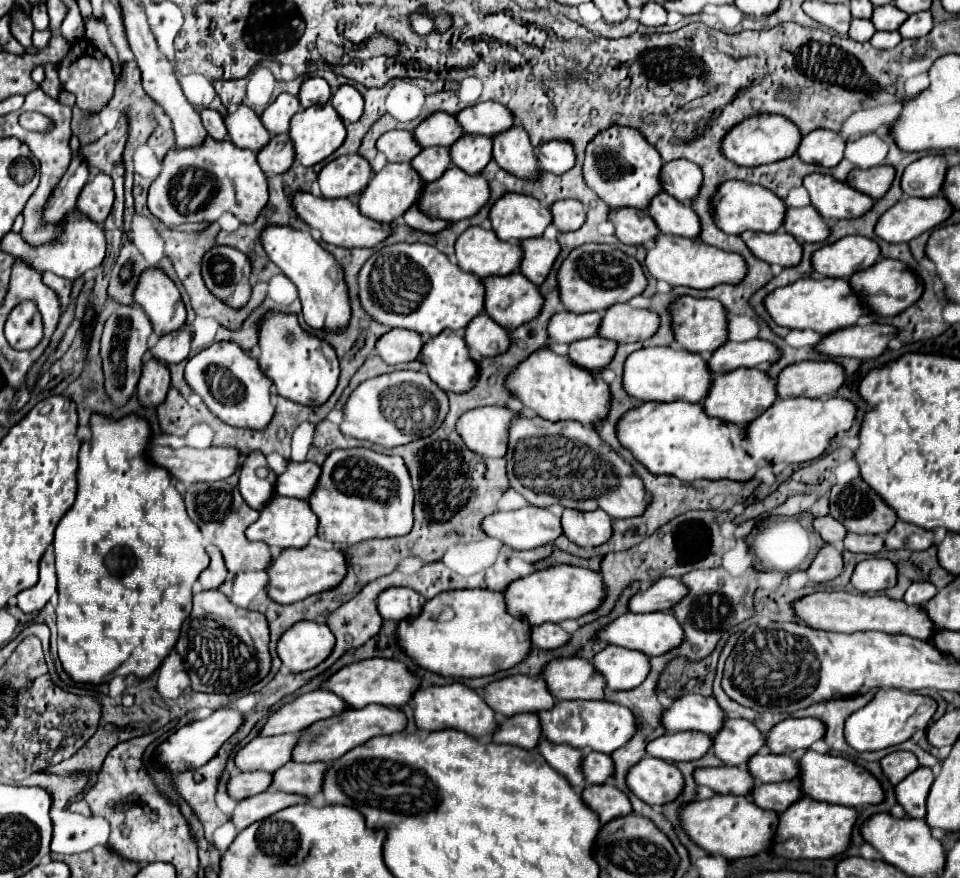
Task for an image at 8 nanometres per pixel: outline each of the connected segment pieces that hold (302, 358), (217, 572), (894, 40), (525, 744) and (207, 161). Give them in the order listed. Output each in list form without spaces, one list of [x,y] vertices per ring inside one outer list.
[[[266,312],[264,318],[258,322],[258,346],[260,346],[260,356],[258,356],[260,370],[274,382],[276,392],[280,396],[284,396],[288,400],[296,400],[300,404],[322,404],[334,392],[334,388],[338,384],[338,374],[340,374],[336,350],[326,340],[306,332],[298,324],[298,316],[296,314]]]
[[[206,546],[206,552],[210,556],[210,566],[200,574],[198,582],[202,584],[204,590],[212,590],[212,588],[218,588],[228,578],[228,570],[226,570],[222,554],[216,546]]]
[[[876,32],[870,38],[870,44],[874,48],[894,48],[900,40],[902,40],[902,36],[898,32]]]
[[[522,712],[506,720],[500,720],[496,732],[492,734],[492,742],[504,742],[504,744],[514,744],[514,746],[532,750],[536,748],[540,736],[542,734],[540,734],[538,716],[530,712]]]
[[[210,136],[196,148],[178,148],[166,152],[162,172],[148,190],[148,208],[166,226],[184,222],[214,222],[230,212],[240,222],[254,222],[268,202],[266,174],[262,174],[256,154],[236,148],[228,140],[214,140]]]

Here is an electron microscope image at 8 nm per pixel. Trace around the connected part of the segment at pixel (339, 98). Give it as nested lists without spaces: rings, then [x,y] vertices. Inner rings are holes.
[[[350,84],[338,86],[338,90],[330,98],[330,104],[346,124],[356,122],[362,116],[362,108],[364,108],[364,100],[360,92]]]

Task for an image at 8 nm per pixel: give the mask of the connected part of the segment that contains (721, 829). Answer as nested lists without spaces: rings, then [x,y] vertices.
[[[714,794],[708,800],[692,800],[680,808],[680,828],[688,834],[692,842],[722,858],[744,858],[770,848],[770,840],[776,828],[778,814],[756,808],[746,796],[724,796]]]

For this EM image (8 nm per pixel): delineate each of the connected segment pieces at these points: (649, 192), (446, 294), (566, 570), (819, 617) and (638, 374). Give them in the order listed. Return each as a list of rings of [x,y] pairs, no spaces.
[[[612,124],[606,130],[600,130],[586,146],[584,154],[584,182],[594,190],[598,198],[602,198],[610,208],[648,208],[652,196],[660,192],[660,166],[662,158],[656,148],[636,130],[630,126]]]
[[[398,242],[392,246],[384,246],[382,250],[374,252],[358,274],[358,300],[362,308],[372,316],[376,322],[390,326],[390,328],[406,328],[414,330],[422,336],[436,336],[444,328],[462,330],[478,312],[484,308],[484,286],[482,280],[452,264],[446,254],[436,250],[430,244],[414,242]]]
[[[556,564],[536,570],[534,574],[510,582],[508,588],[504,590],[508,612],[512,616],[526,620],[532,626],[544,622],[560,622],[566,618],[580,618],[586,612],[598,608],[602,598],[604,598],[604,584],[600,580],[600,574],[568,564]]]
[[[814,592],[798,598],[792,604],[792,612],[796,618],[812,628],[828,630],[828,632],[858,632],[858,630],[878,630],[888,634],[908,634],[914,638],[928,638],[928,632],[934,632],[934,624],[930,624],[928,616],[918,606],[906,606],[904,602],[890,600],[884,594],[866,596],[866,594],[850,594],[850,592]]]
[[[658,346],[658,348],[640,348],[632,352],[624,362],[622,372],[622,388],[628,396],[636,400],[656,400],[656,402],[702,402],[708,384],[712,382],[708,366],[704,364],[704,356],[692,354],[684,348],[676,346]]]

